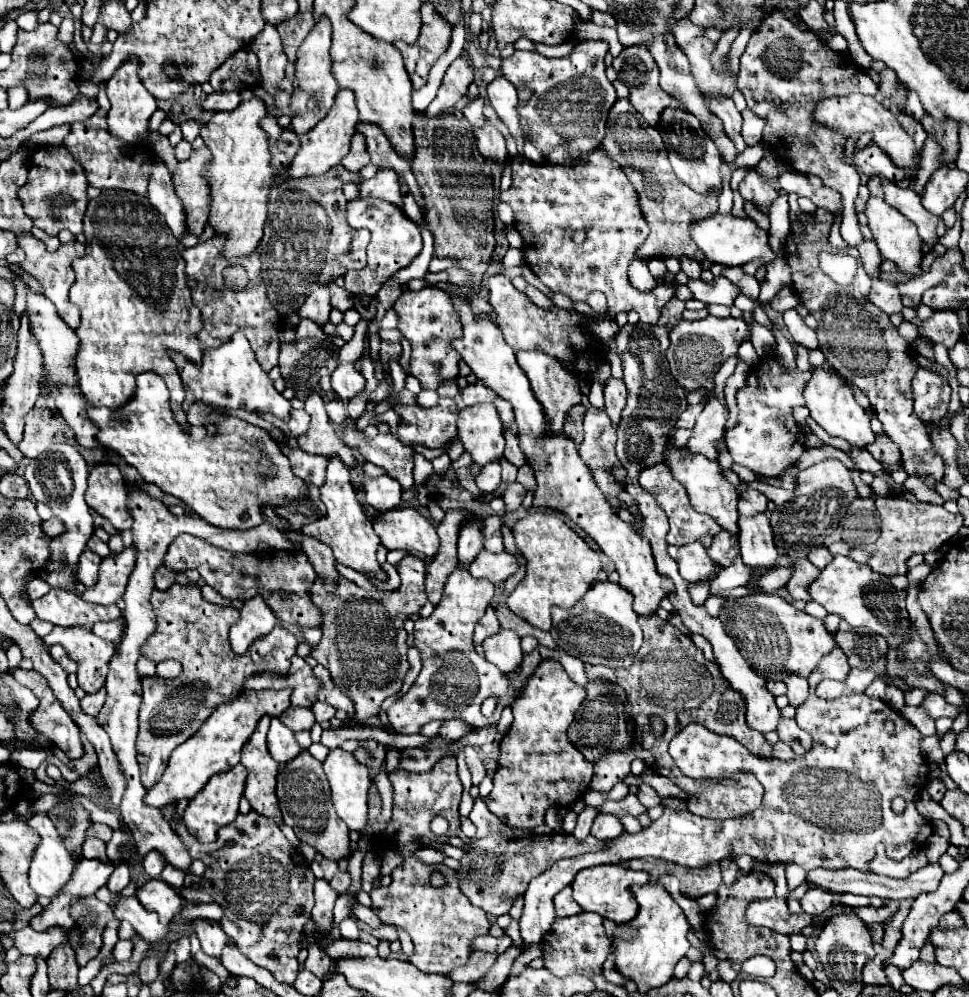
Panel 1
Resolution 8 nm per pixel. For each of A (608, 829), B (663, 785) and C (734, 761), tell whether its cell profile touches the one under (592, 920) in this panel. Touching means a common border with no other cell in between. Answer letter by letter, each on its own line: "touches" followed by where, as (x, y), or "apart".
A: apart
B: apart
C: touches (547, 930)

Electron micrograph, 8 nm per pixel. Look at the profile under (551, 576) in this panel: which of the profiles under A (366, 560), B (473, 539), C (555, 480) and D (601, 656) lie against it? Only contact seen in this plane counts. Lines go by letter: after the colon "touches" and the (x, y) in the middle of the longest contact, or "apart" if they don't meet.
A: apart
B: apart
C: touches (547, 510)
D: touches (569, 608)

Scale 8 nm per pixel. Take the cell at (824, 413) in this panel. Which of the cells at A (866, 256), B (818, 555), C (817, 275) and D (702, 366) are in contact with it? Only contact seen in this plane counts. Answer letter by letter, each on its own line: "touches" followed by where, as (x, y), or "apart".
A: apart
B: apart
C: touches (840, 375)
D: apart

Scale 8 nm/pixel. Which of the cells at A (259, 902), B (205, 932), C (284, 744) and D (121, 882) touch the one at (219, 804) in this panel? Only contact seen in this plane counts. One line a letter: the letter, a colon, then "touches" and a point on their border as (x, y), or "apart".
A: touches (217, 832)
B: apart
C: apart
D: apart

